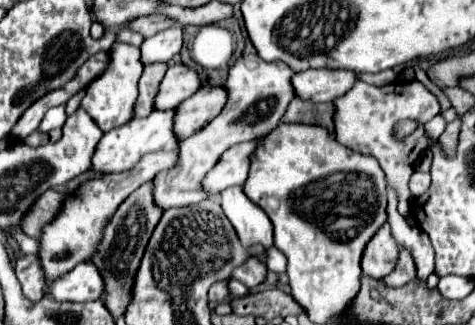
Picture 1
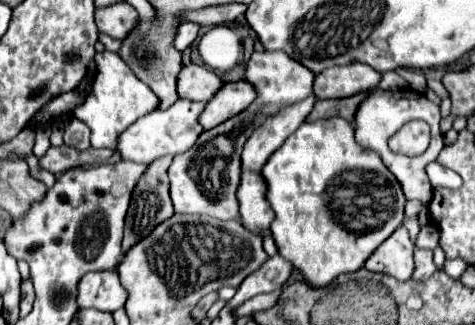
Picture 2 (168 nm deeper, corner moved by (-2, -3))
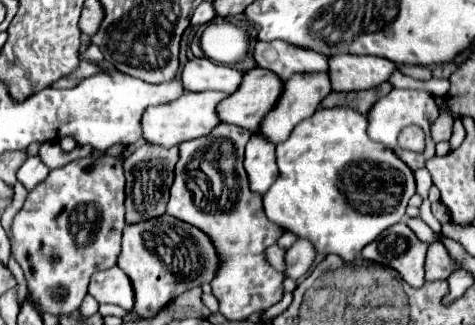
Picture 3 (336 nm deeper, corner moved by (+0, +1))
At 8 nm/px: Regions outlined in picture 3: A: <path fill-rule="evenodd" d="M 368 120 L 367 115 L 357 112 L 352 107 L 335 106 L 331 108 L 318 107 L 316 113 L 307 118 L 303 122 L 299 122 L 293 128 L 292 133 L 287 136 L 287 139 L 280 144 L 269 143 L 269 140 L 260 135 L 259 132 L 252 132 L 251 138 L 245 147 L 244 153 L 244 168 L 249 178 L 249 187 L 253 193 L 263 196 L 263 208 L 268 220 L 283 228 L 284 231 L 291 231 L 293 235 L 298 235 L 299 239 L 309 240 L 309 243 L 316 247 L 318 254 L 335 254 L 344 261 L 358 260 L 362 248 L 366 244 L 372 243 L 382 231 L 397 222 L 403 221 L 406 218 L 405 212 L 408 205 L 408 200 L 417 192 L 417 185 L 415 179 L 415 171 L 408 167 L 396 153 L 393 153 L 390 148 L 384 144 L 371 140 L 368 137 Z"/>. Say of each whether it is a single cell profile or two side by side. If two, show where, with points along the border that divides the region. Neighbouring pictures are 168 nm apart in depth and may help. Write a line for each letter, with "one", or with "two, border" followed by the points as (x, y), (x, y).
A: two, border (275, 145), (274, 157), (278, 174), (263, 194), (263, 197)

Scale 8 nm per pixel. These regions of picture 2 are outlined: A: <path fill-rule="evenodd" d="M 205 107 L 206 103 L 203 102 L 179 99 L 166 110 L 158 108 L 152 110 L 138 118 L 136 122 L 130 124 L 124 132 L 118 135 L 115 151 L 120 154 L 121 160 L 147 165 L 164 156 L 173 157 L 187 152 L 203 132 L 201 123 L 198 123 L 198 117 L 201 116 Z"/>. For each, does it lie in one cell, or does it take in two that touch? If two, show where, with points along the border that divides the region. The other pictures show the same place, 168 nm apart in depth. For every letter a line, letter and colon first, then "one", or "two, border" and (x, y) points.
A: one

